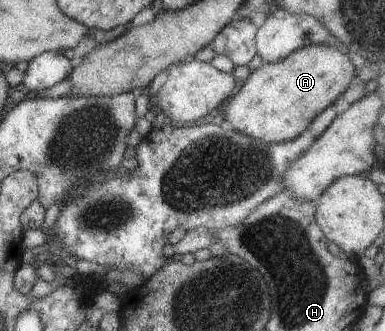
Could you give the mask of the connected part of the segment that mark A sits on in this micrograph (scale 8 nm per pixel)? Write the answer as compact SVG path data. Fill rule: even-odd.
M313 44L290 52L283 60L262 63L249 73L237 94L221 107L224 125L265 144L287 142L307 130L317 114L331 106L356 81L348 56L329 44Z

